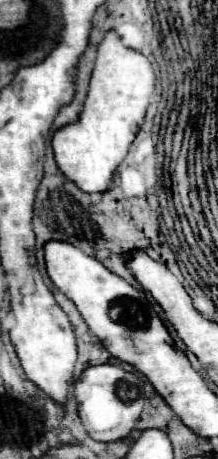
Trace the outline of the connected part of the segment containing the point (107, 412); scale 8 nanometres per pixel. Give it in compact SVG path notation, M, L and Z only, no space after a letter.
M110 363L88 367L74 383L74 395L82 425L94 441L118 441L128 437L142 413L144 403L140 397L140 379L134 373Z

